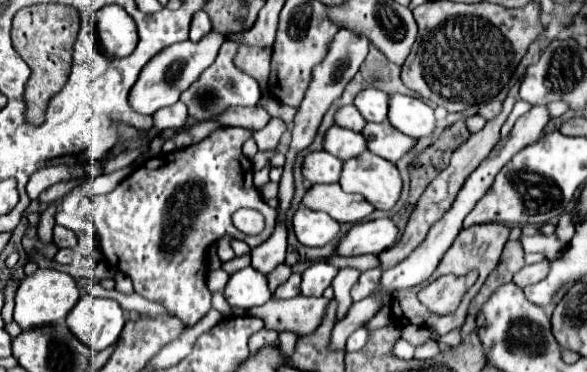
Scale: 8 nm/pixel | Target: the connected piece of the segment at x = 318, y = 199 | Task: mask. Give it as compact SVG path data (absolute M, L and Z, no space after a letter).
M339 183L313 185L301 203L309 209L329 213L339 223L359 223L373 211L363 197L345 193Z

